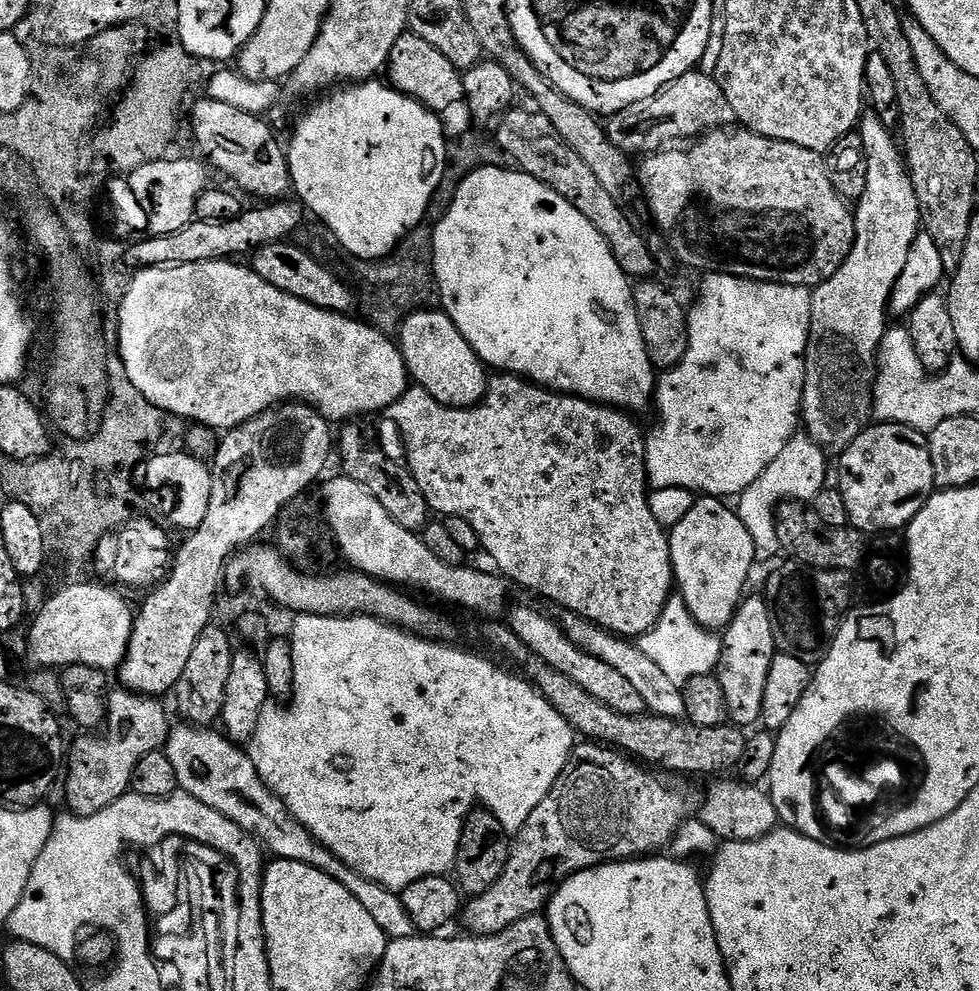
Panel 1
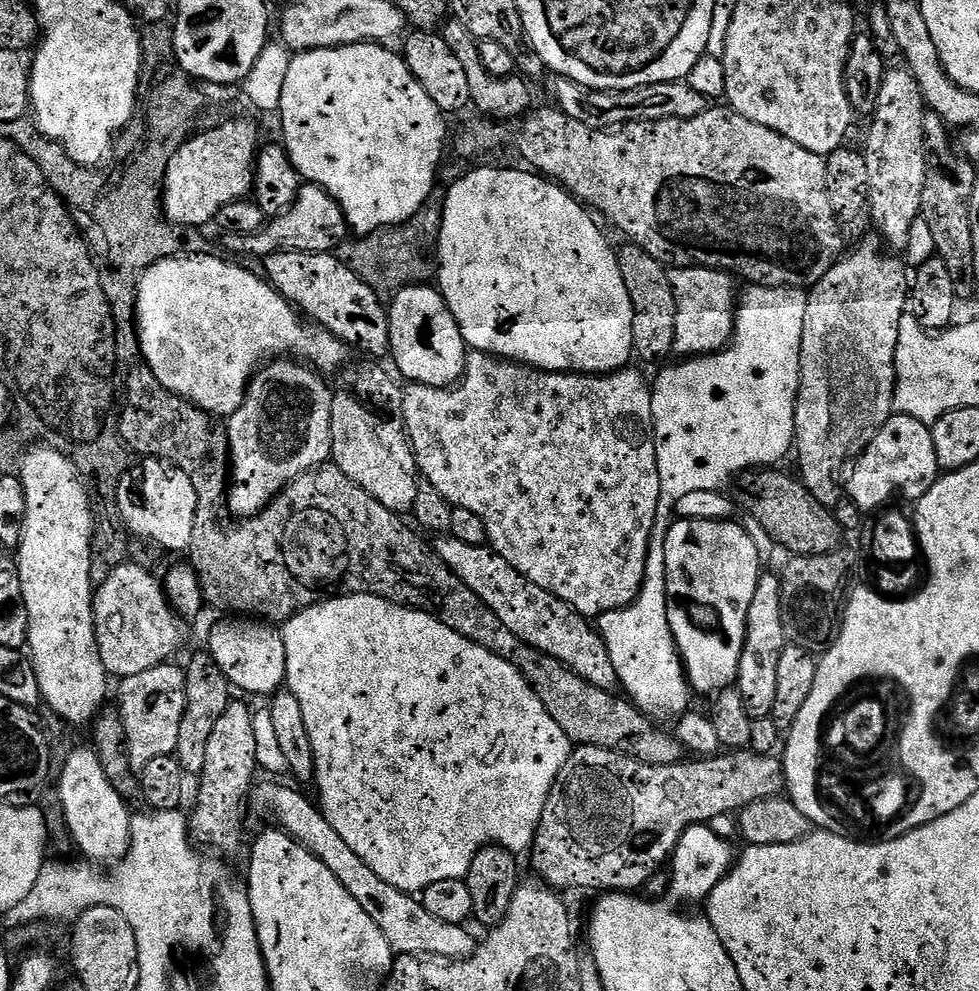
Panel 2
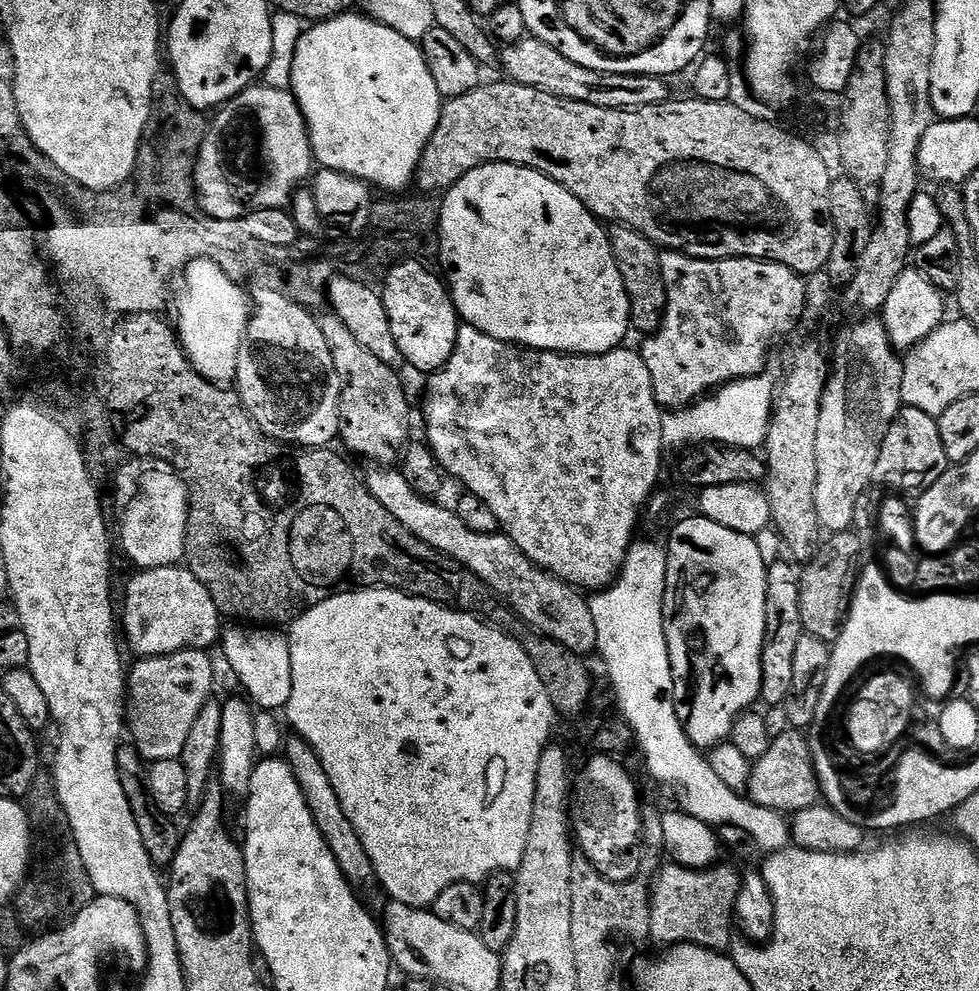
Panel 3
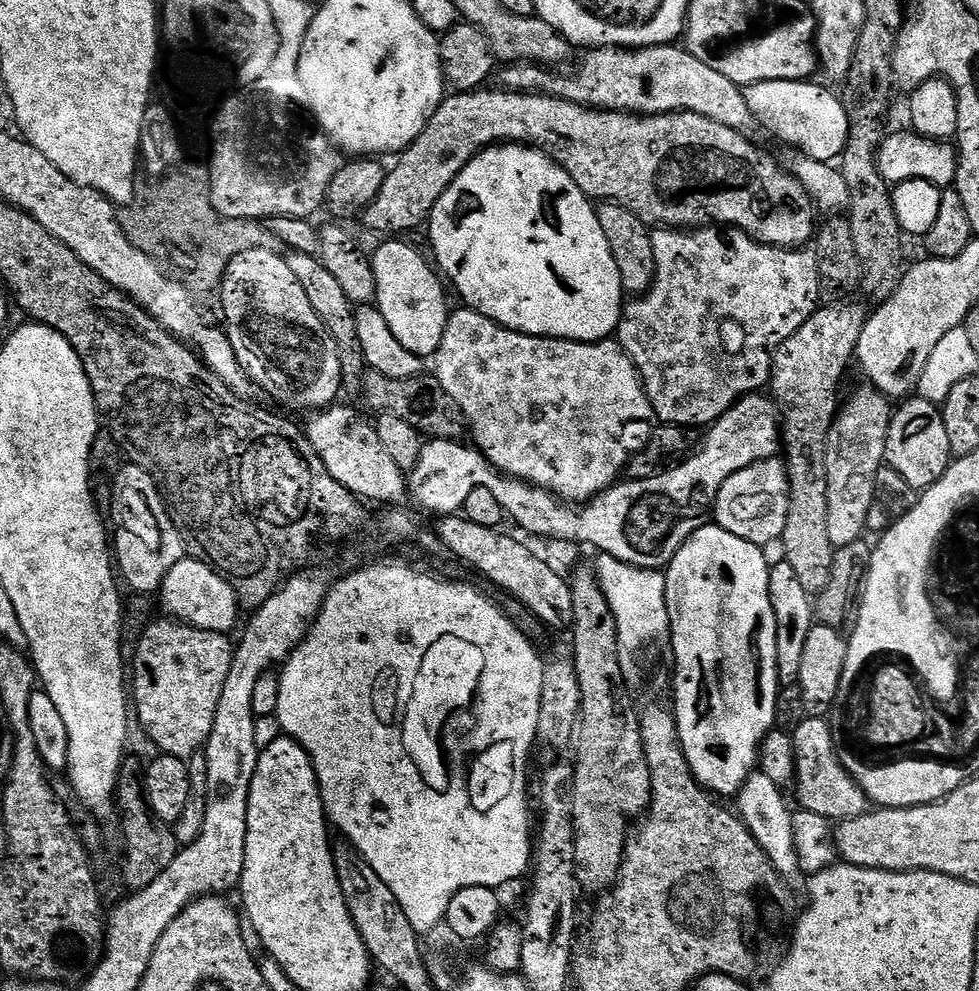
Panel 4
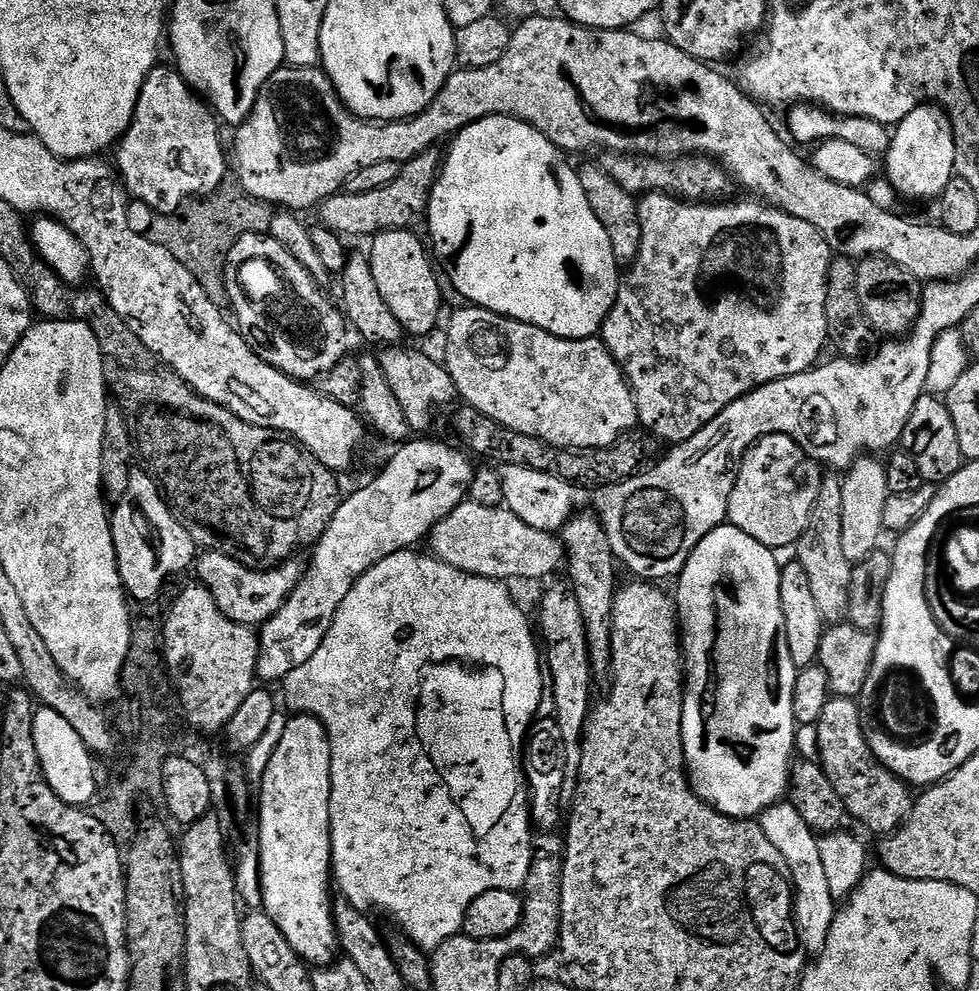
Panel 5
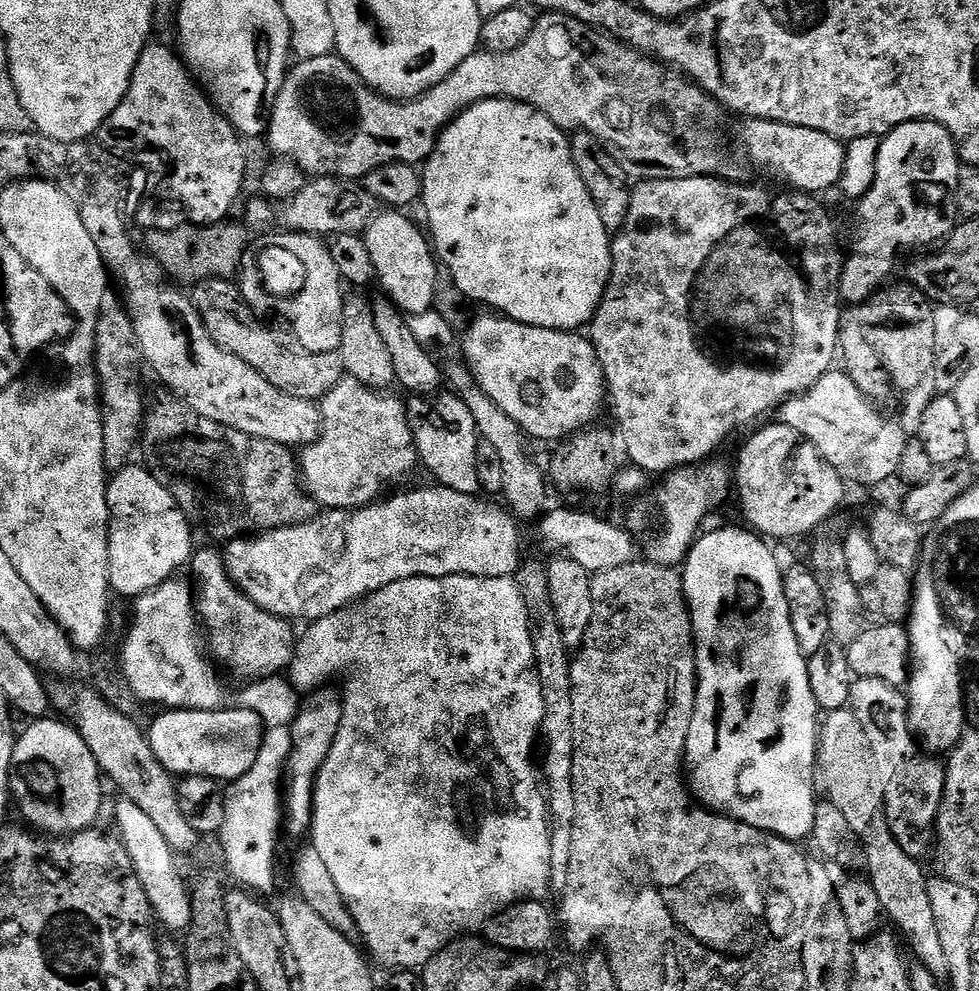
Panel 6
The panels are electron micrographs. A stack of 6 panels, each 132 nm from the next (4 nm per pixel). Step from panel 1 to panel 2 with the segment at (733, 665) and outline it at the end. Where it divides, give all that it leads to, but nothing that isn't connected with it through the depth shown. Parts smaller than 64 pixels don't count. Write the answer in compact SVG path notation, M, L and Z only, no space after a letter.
M765 571L754 590L754 602L750 604L748 633L744 639L744 649L738 662L738 674L734 685L742 694L748 712L754 718L772 715L778 686L778 660L782 658L785 643L780 576Z

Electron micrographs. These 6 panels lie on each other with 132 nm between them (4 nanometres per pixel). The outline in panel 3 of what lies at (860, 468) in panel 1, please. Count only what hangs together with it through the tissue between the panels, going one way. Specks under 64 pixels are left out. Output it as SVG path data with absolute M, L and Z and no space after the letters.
M904 406L882 442L872 478L877 485L880 483L884 488L893 488L891 491L896 494L920 494L925 488L938 482L938 478L942 478L949 467L946 450L942 450L942 434L937 417Z

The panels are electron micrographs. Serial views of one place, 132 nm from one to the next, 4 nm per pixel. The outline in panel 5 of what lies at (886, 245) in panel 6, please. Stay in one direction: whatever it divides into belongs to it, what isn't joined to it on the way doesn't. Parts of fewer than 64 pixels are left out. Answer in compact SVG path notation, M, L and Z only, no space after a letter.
M928 102L913 108L902 123L895 125L886 160L888 180L902 195L912 200L935 201L939 198L956 170L956 139L948 113Z

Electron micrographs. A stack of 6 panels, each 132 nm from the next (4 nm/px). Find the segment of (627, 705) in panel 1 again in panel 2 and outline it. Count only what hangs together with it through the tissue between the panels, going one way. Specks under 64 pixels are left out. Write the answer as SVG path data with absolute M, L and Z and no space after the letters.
M444 534L435 541L436 553L498 614L502 626L518 634L522 642L534 646L534 650L542 650L542 654L550 654L550 658L558 658L578 678L586 678L590 686L598 686L607 692L616 692L620 679L614 670L614 662L610 662L610 650L606 650L606 642L601 638L593 621L578 610L574 610L562 598L550 594L550 590L542 590L542 586L534 586L506 558L502 558L488 546L468 546L451 534Z

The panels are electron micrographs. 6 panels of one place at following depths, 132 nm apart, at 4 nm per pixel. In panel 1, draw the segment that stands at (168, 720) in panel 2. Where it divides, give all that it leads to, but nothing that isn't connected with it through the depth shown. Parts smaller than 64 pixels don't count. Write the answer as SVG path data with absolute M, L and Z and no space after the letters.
M127 690L109 691L108 694L108 718L106 727L99 734L84 734L76 745L71 745L70 759L66 764L66 776L68 772L68 804L77 816L93 816L98 814L106 806L110 806L118 798L129 795L134 778L134 766L146 758L146 754L161 751L168 743L168 712L160 705L159 699L151 696L142 696Z

